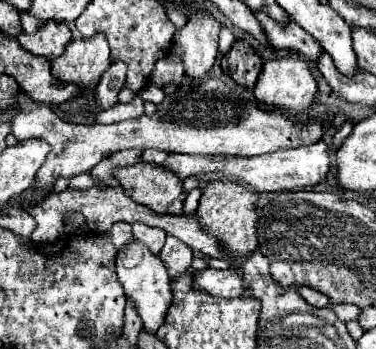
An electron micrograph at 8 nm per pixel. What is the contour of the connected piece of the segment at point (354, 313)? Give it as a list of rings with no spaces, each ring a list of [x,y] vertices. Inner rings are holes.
[[[328,305],[328,307],[336,313],[336,317],[340,321],[358,319],[358,315],[360,315],[360,307],[354,307],[354,305]]]

